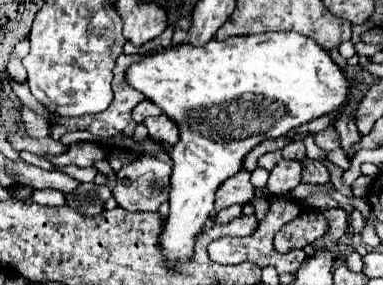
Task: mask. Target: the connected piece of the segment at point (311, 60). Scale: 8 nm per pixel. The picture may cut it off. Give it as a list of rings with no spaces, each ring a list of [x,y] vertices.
[[[293,31],[229,37],[225,41],[211,39],[199,47],[191,43],[171,45],[163,51],[155,51],[155,55],[151,53],[141,61],[131,63],[127,67],[125,81],[133,89],[141,91],[179,127],[179,141],[169,153],[173,159],[169,191],[171,211],[161,233],[163,255],[171,267],[181,267],[193,255],[195,235],[203,231],[209,215],[215,211],[213,201],[217,187],[243,169],[245,155],[267,139],[277,139],[311,119],[335,111],[349,99],[349,89],[353,85],[323,47]]]

